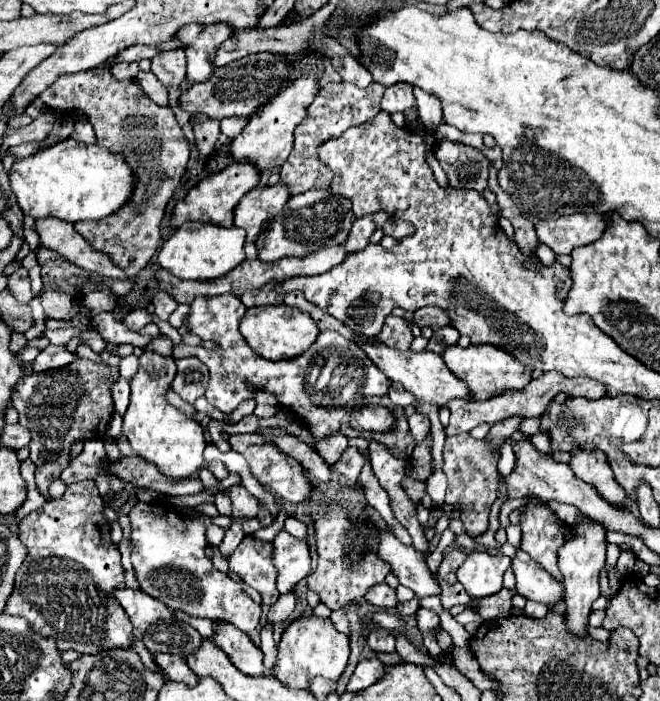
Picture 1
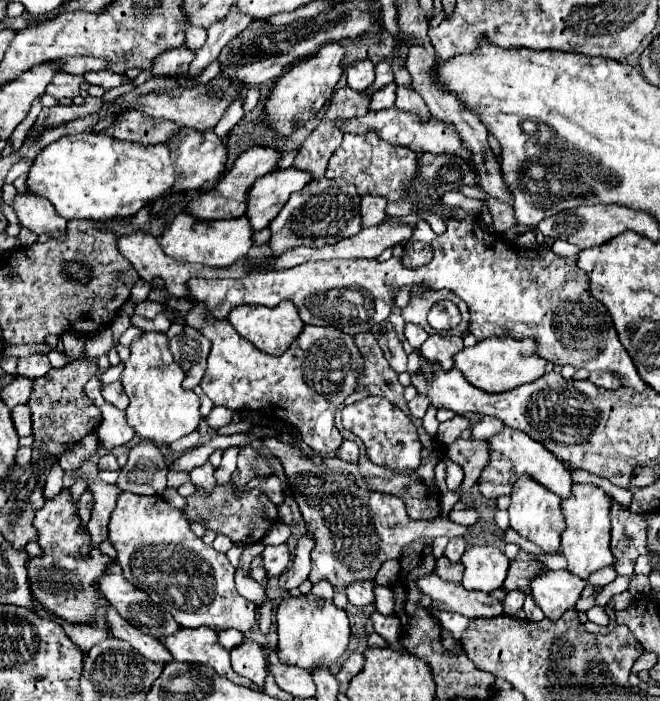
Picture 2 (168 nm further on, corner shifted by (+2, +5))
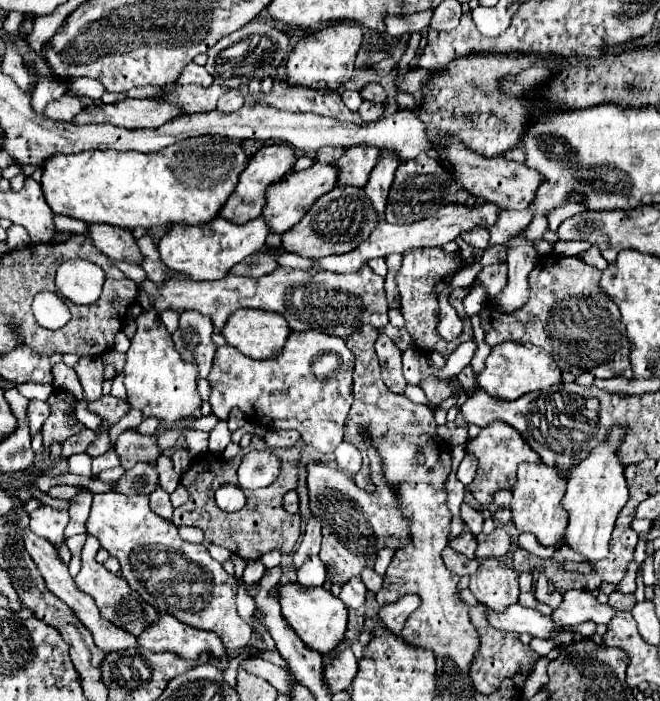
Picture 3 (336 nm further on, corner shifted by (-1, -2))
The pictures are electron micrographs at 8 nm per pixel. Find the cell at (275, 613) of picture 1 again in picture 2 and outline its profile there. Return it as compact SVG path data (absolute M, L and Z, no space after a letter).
M303 534L299 540L297 540L297 546L293 550L293 560L291 560L291 566L279 576L279 586L281 590L293 590L297 588L301 582L307 580L309 576L309 570L311 570L311 554L313 550L313 538L309 534Z

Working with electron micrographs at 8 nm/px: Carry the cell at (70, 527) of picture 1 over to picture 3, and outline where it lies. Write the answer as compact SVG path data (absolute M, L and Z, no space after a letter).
M40 507L30 513L30 531L48 539L54 547L64 543L64 527L68 521L68 513L56 511L52 507Z

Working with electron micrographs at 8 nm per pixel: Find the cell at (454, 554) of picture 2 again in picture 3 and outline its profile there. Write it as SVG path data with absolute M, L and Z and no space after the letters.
M462 533L462 535L458 535L456 539L450 541L450 547L452 547L456 553L466 555L466 557L472 559L472 557L474 557L474 551L476 551L476 539L474 539L472 533Z

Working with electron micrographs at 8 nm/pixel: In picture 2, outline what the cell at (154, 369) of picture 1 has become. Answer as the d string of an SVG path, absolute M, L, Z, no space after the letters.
M143 332L131 342L131 356L125 362L121 384L129 396L129 406L125 410L127 422L135 428L135 434L155 444L171 444L197 428L201 422L201 402L193 390L181 386L183 378L185 372L175 364L169 352L169 338L163 332Z

